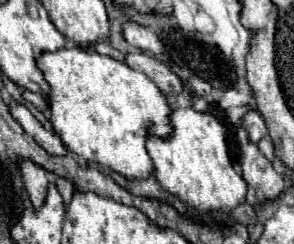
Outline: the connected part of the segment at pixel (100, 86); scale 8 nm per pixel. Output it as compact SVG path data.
M67 45L53 53L41 53L37 57L37 67L49 83L49 123L71 153L83 157L89 163L109 167L131 179L145 179L153 173L151 157L145 149L145 135L153 131L157 137L169 137L171 133L171 127L167 123L171 111L169 103L153 81L149 81L143 73L129 69L123 61L81 49L77 45Z

